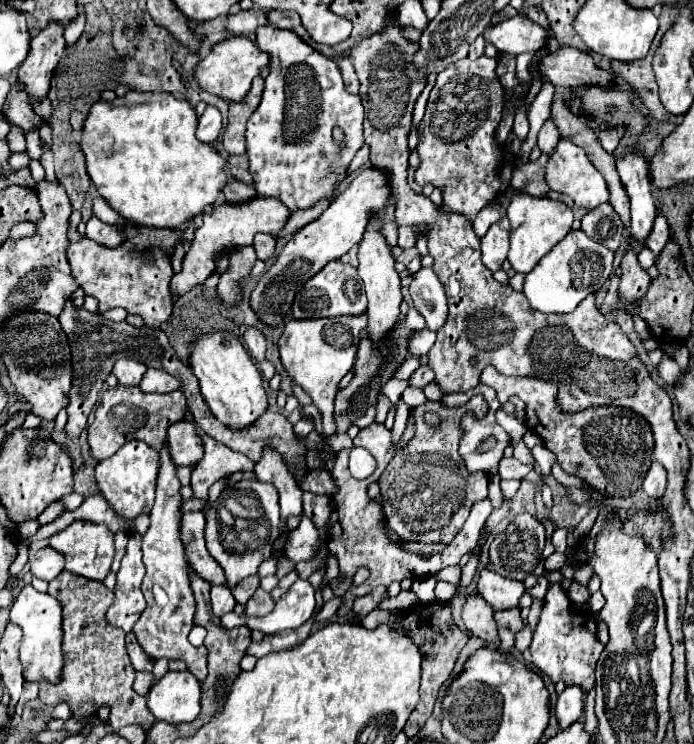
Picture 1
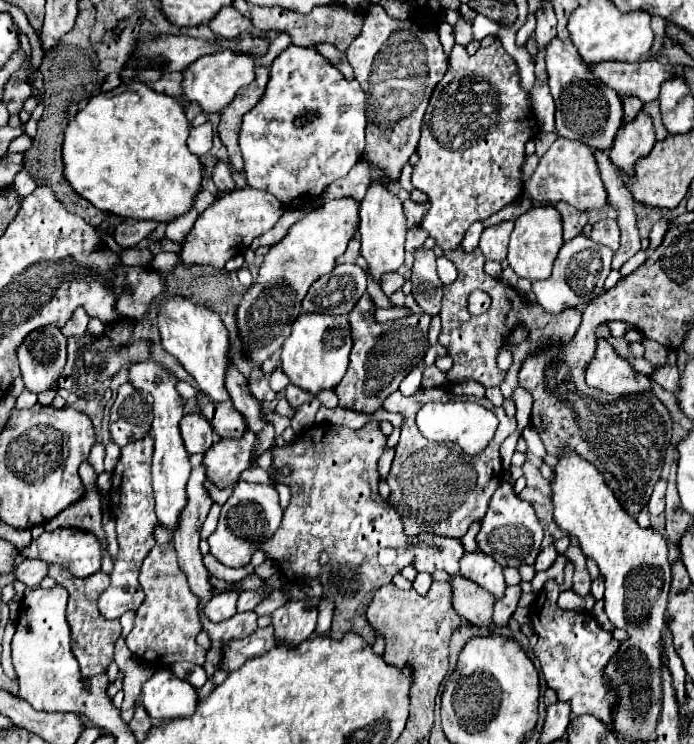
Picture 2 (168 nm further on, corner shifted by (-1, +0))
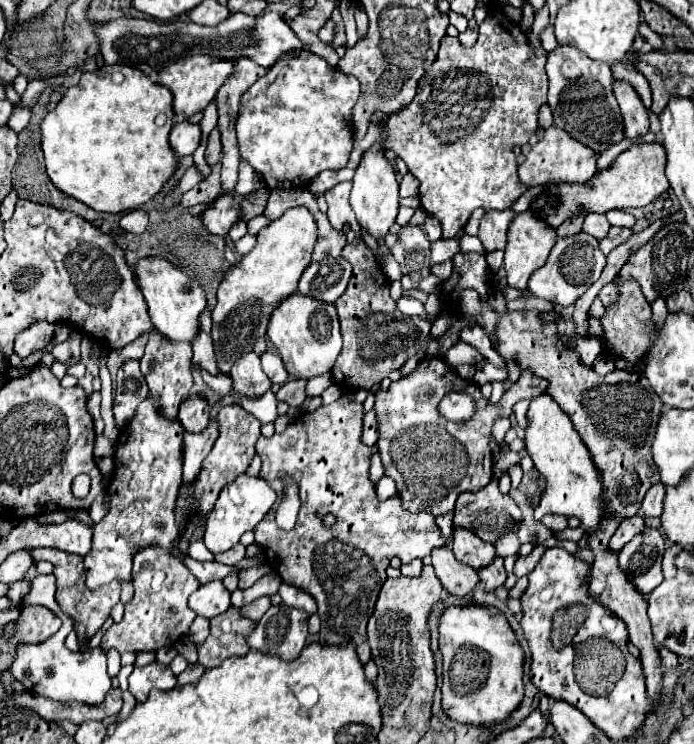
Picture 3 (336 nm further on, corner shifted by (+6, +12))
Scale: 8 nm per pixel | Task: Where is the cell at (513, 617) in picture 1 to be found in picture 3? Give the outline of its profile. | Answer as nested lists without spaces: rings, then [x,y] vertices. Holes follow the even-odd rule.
[[[496,558],[496,562],[490,564],[490,568],[484,568],[484,570],[480,572],[480,580],[482,580],[486,592],[492,592],[492,590],[496,590],[498,586],[502,586],[504,580],[506,580],[506,570],[504,570],[502,560]]]

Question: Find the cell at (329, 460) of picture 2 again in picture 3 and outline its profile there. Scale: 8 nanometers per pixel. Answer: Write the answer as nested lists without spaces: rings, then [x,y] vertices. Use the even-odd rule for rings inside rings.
[[[342,396],[334,404],[320,406],[314,412],[302,414],[294,424],[286,428],[286,432],[274,434],[270,438],[262,436],[256,442],[256,452],[262,458],[260,478],[264,478],[274,488],[274,492],[278,494],[278,500],[274,508],[268,512],[268,516],[256,526],[254,534],[256,534],[258,546],[264,550],[266,562],[282,576],[282,580],[304,588],[318,602],[318,616],[322,618],[320,642],[346,644],[352,640],[356,644],[358,658],[362,660],[362,664],[366,664],[370,660],[366,622],[374,610],[378,590],[386,580],[388,562],[392,558],[400,558],[404,564],[408,564],[414,558],[430,556],[432,550],[442,548],[446,542],[430,512],[408,514],[402,510],[398,496],[388,498],[384,502],[378,500],[366,468],[366,464],[370,464],[370,448],[360,438],[362,418],[364,418],[364,406],[360,402],[350,402]],[[284,478],[292,478],[298,484],[298,494],[302,502],[298,512],[298,522],[292,528],[292,532],[280,532],[274,520],[276,508],[284,498],[284,482],[282,482]],[[326,514],[336,516],[336,522],[332,526],[324,524]]]

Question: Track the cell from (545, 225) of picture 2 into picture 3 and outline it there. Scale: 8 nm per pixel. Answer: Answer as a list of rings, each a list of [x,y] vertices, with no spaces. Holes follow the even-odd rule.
[[[530,210],[516,214],[514,220],[508,226],[508,244],[506,244],[506,250],[504,250],[506,252],[504,254],[504,268],[506,268],[506,274],[508,274],[508,286],[512,286],[516,290],[524,290],[530,274],[546,262],[550,248],[556,244],[556,240],[558,238],[556,238],[554,228],[548,226],[544,218],[536,216]]]

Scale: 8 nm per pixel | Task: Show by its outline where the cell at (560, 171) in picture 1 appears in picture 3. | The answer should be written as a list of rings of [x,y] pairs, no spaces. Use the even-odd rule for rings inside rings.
[[[550,126],[544,132],[544,138],[534,144],[532,152],[526,156],[526,162],[518,168],[520,182],[524,186],[536,184],[586,184],[596,174],[596,154],[592,148],[578,144],[578,140],[566,136],[560,128]]]

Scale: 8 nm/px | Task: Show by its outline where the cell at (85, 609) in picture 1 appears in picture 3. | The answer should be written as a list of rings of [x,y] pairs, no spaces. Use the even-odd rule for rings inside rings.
[[[36,548],[32,552],[32,556],[36,560],[46,560],[46,562],[54,564],[54,576],[56,576],[56,586],[58,586],[56,600],[58,600],[62,612],[74,620],[74,632],[78,634],[80,652],[88,652],[92,636],[102,628],[102,624],[110,616],[110,610],[120,602],[120,584],[106,584],[106,588],[88,590],[84,586],[84,566],[82,566],[80,556],[74,556],[68,552],[58,552],[54,548]]]

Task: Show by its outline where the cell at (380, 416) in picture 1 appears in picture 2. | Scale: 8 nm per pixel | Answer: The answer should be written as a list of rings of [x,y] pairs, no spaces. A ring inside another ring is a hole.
[[[419,388],[413,396],[405,398],[401,392],[393,392],[389,398],[385,398],[382,405],[389,412],[403,414],[405,420],[401,424],[401,438],[395,448],[395,460],[391,466],[391,474],[387,476],[387,484],[391,486],[389,504],[401,514],[403,528],[407,534],[437,534],[437,536],[449,536],[449,538],[461,538],[469,526],[475,520],[481,520],[487,512],[487,500],[495,494],[501,478],[503,478],[503,466],[499,456],[499,446],[507,436],[515,432],[515,418],[505,414],[505,408],[493,406],[487,398],[483,398],[483,406],[489,408],[497,420],[497,432],[489,446],[481,450],[477,456],[469,456],[461,452],[459,444],[453,442],[429,442],[415,426],[415,414],[417,410],[435,400],[451,400],[453,394],[443,388]]]

